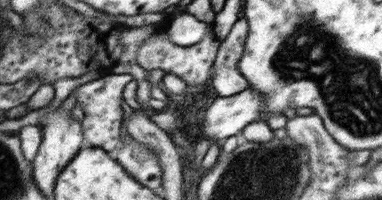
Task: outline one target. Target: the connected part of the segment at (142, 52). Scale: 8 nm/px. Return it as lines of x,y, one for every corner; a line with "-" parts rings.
156,25
152,29
152,33
140,43
138,49
136,49
136,62
139,67
142,67
145,71
152,70
152,68
160,68
164,74
174,74
178,76
186,86
204,84
204,80
208,78
208,72
210,72
210,66
212,62
217,58
218,48
221,46
221,42
214,35
212,28
208,29
208,33
190,46
178,46
168,39
168,33
166,26

